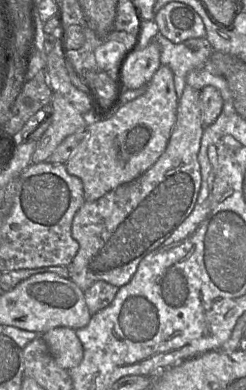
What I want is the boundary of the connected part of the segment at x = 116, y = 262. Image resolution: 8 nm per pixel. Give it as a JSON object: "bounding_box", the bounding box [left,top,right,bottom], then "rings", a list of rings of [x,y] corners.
{"bounding_box":[68,84,205,291],"rings":[[[186,84],[178,99],[176,122],[165,151],[147,171],[95,201],[85,201],[72,222],[79,250],[68,266],[70,279],[83,291],[97,281],[116,287],[127,284],[140,261],[158,248],[190,215],[201,189],[198,162],[205,126],[200,110],[200,90]]]}

